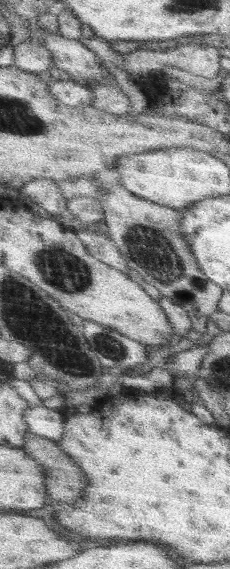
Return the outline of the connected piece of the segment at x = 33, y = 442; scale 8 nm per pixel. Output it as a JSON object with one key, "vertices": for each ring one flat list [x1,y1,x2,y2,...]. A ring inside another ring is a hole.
{"vertices":[[32,432,25,437,22,448,47,467,51,498,77,502,85,496,85,490,91,484,89,475,56,440]]}

